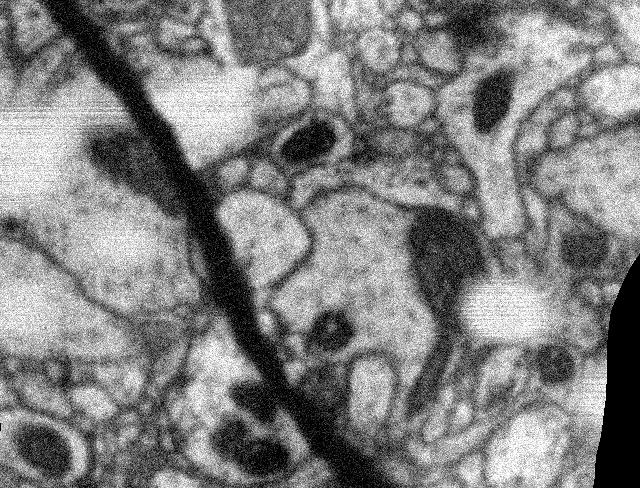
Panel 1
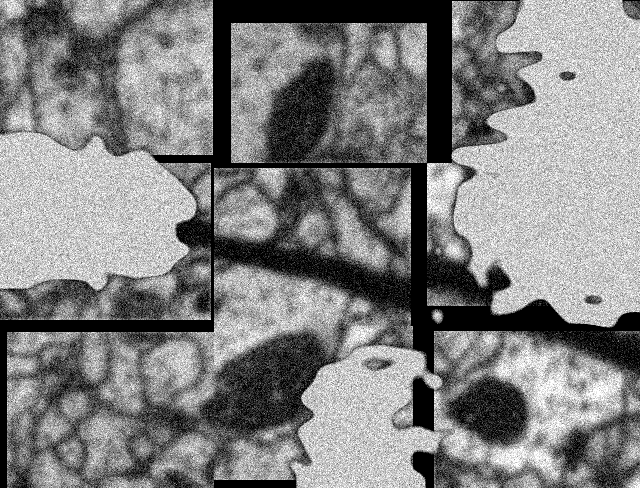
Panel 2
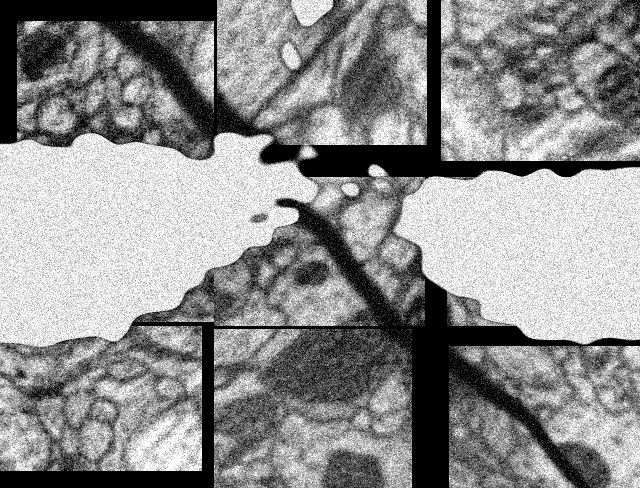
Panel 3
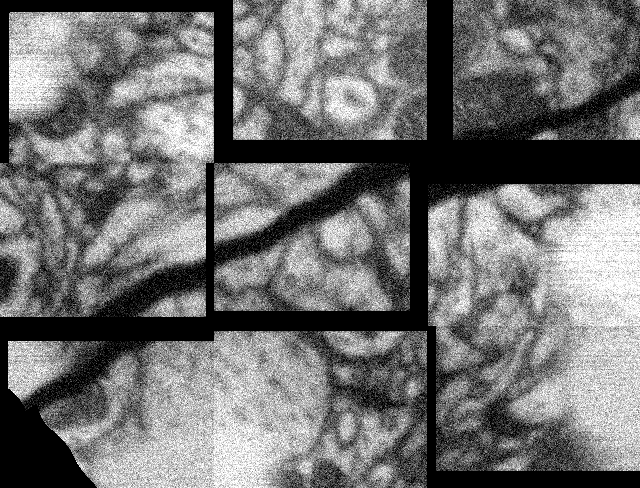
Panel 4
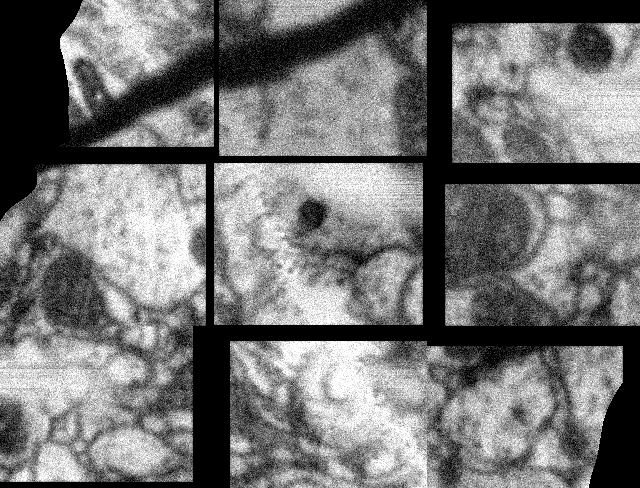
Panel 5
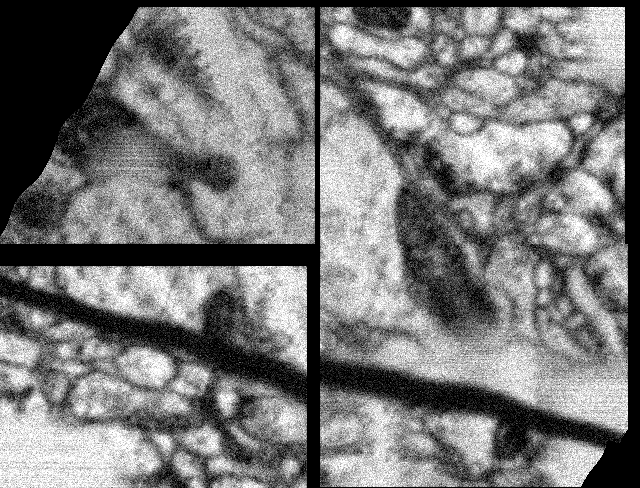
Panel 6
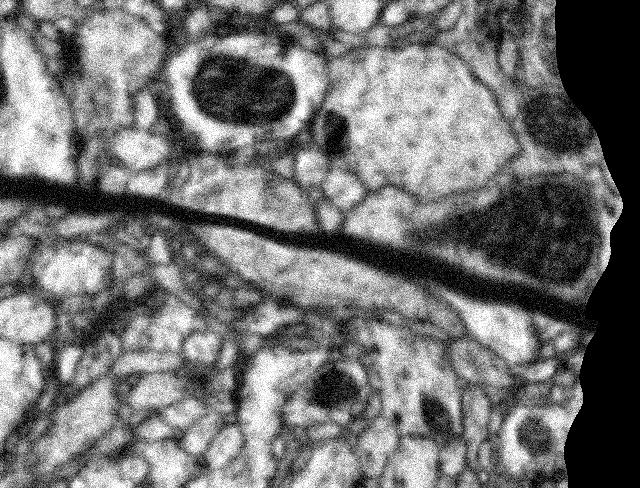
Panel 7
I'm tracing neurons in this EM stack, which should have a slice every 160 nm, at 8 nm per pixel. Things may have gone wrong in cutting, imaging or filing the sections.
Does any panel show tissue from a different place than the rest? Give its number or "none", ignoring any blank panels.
none

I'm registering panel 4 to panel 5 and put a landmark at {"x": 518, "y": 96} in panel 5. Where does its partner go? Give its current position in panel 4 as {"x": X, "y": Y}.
{"x": 386, "y": 20}

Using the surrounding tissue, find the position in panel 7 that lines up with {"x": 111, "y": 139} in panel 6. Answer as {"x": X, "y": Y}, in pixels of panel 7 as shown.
{"x": 527, "y": 226}

